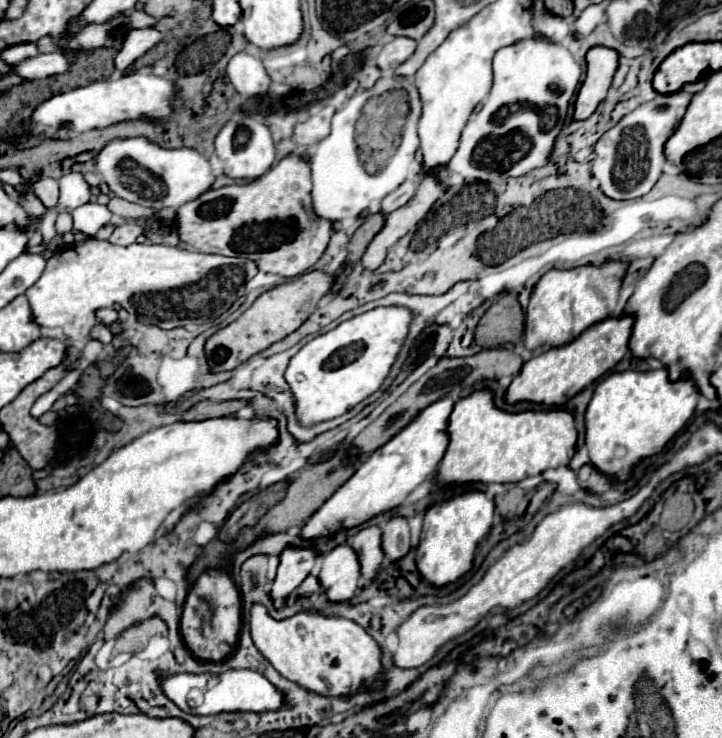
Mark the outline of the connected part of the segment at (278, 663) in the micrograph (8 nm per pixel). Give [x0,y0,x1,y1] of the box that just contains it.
[250,604,382,694]

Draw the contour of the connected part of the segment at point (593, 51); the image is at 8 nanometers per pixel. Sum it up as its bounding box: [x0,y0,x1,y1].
[574,46,618,120]

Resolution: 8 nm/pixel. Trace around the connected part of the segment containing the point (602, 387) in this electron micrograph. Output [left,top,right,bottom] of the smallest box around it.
[586,368,700,480]

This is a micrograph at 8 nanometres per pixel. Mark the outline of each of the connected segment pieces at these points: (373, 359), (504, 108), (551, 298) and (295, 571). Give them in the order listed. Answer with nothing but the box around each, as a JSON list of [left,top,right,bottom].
[[284,306,410,426],[446,38,580,182],[526,262,630,350],[272,544,316,608]]

